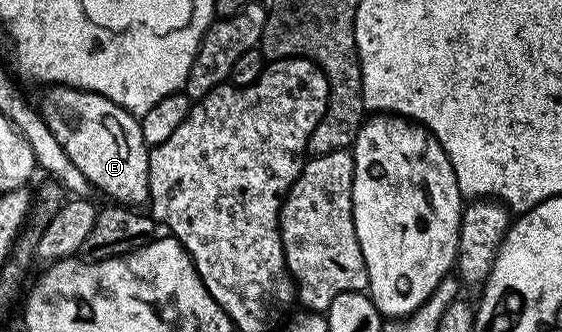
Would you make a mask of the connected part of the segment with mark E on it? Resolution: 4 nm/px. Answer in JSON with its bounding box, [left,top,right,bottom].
[37,85,150,208]

